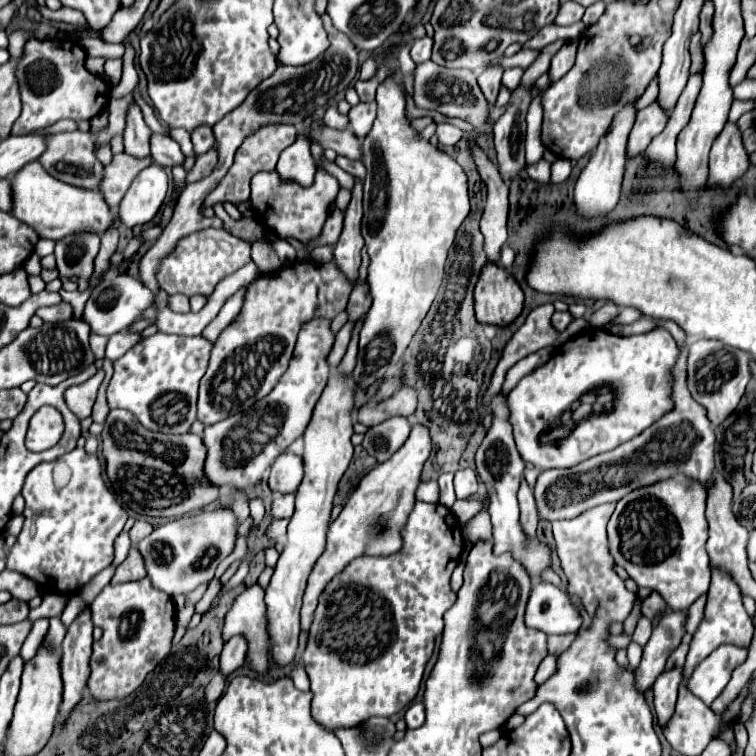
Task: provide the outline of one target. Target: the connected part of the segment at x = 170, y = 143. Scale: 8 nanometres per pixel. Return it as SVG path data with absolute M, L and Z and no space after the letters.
M154 134L150 138L150 150L152 150L154 162L156 164L162 164L166 168L182 166L184 160L186 160L186 156L180 152L178 142L174 142L172 138L168 138L164 134Z

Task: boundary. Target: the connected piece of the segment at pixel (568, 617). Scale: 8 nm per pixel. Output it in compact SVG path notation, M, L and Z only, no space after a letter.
M538 582L532 588L526 606L526 626L542 630L544 634L578 632L582 624L580 614L570 604L566 592L550 582Z

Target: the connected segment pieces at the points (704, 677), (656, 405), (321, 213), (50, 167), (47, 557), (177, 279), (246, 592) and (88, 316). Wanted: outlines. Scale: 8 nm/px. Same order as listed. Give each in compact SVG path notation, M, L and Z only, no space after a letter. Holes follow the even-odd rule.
M732 644L718 646L706 660L702 660L696 666L688 682L690 692L710 706L714 698L718 698L726 688L726 684L730 682L734 668L744 664L746 654L748 652L740 646L732 646Z
M590 328L556 348L544 366L526 374L508 394L510 423L524 462L532 462L540 470L572 468L644 432L664 412L672 410L670 368L676 356L676 340L664 328L636 336L616 336L602 328ZM602 386L614 390L612 410L574 422L570 412L572 404Z
M318 168L312 186L302 186L294 180L280 178L276 170L272 172L258 172L252 178L252 196L250 204L256 212L258 220L266 224L270 232L276 232L278 238L294 238L300 240L304 246L308 246L314 238L320 236L324 222L328 218L328 208L334 204L336 194L340 190L340 184L334 176L330 176L326 170Z
M62 132L62 134L50 134L48 136L48 148L40 156L40 164L44 170L54 176L56 180L62 180L66 184L96 190L100 188L100 180L104 178L104 166L96 158L96 140L90 132Z
M74 448L72 452L68 452L64 456L64 462L68 464L68 470L70 470L66 486L58 486L54 482L56 462L38 464L26 476L26 484L22 490L22 496L26 500L26 508L24 508L26 522L24 522L24 528L22 528L16 544L12 546L12 550L8 552L8 558L6 558L6 568L18 570L20 574L38 582L42 588L60 592L60 594L80 590L92 576L96 576L100 570L110 566L110 562L114 558L112 544L128 520L126 508L122 504L118 504L114 494L106 488L104 480L100 480L102 468L100 468L100 462L96 456L86 454L84 448Z
M206 228L200 232L194 232L186 238L180 240L180 244L174 248L170 256L162 260L162 266L158 270L158 282L160 288L166 290L168 294L184 294L184 296L212 296L216 284L224 280L224 276L234 274L238 268L248 264L250 258L250 246L232 236L226 230L216 230L216 228Z
M256 582L252 586L246 586L234 600L232 608L226 612L224 626L222 626L222 640L228 642L232 636L244 636L248 640L248 666L264 676L270 670L270 636L268 636L268 622L266 622L266 604L264 604L264 588Z
M122 272L114 280L108 280L108 278L102 280L102 284L98 284L92 290L92 294L86 302L86 308L84 308L84 320L90 324L94 334L112 336L112 334L126 330L134 320L138 320L142 310L148 308L148 304L152 304L152 300L154 300L152 292L146 286L142 286L142 282L138 278L132 278Z

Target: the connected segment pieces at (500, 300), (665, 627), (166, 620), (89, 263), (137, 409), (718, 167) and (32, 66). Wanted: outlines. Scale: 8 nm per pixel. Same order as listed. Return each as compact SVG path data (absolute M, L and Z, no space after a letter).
M496 262L484 264L474 288L474 308L478 322L506 326L522 312L524 292L514 276L508 274L510 272Z
M668 612L662 622L654 628L648 644L644 646L644 654L640 666L634 670L634 684L640 692L652 688L656 676L664 670L664 664L672 650L678 648L684 636L684 612Z
M148 578L106 586L90 604L94 626L102 628L102 638L94 642L90 660L88 692L94 700L124 698L142 686L144 678L172 650L174 602L164 592L152 588Z
M74 234L56 242L56 264L58 272L64 278L78 276L78 290L88 288L88 278L94 270L94 256L100 248L98 234Z
M156 332L150 338L142 338L114 362L114 376L106 390L110 408L130 410L152 432L186 434L196 420L198 382L206 372L210 352L212 342L204 336Z
M726 124L710 150L710 188L730 188L748 170L748 154L736 124Z
M70 38L58 40L28 40L24 46L24 60L18 66L18 80L22 92L22 114L12 126L14 136L32 134L48 128L62 118L74 122L96 116L106 104L106 82L86 70L86 54L78 44L70 44Z

